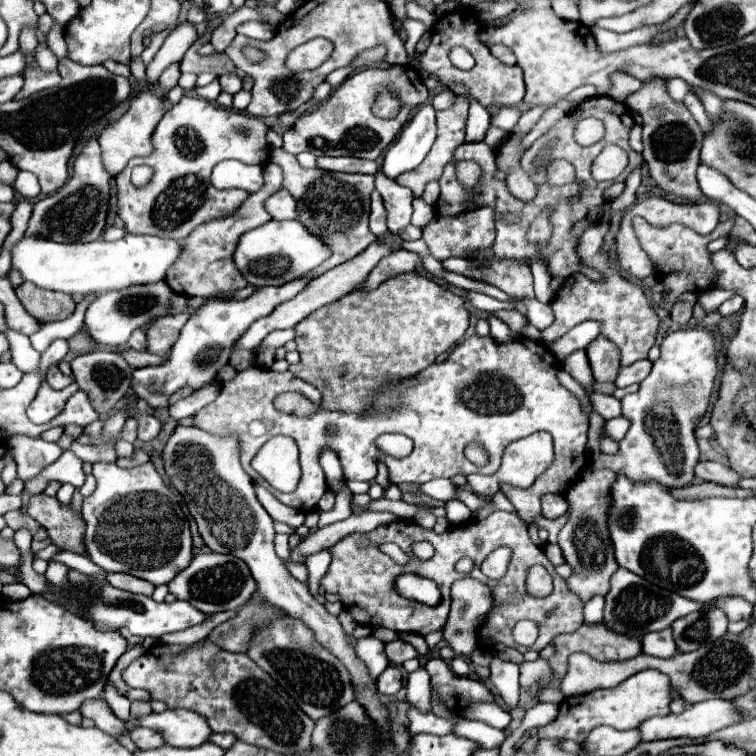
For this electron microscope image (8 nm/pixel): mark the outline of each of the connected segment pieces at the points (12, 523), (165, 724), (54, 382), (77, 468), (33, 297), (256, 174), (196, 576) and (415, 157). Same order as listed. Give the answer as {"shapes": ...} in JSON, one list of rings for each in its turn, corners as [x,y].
{"shapes":[[[[19,510],[7,512],[4,515],[4,519],[6,520],[7,526],[13,528],[14,531],[26,526],[31,531],[32,536],[34,536],[36,530],[41,526],[30,516],[23,515]]],[[[164,710],[162,714],[148,714],[140,718],[140,726],[160,732],[168,746],[194,748],[208,740],[212,734],[206,718],[190,710]]],[[[50,366],[50,368],[48,368],[46,380],[48,380],[48,384],[50,384],[54,390],[62,390],[62,388],[66,388],[68,384],[74,382],[70,376],[64,376],[64,374],[58,370],[58,366]]],[[[60,456],[53,464],[42,470],[42,474],[36,480],[26,482],[26,490],[30,494],[40,494],[50,480],[68,482],[76,488],[84,484],[84,472],[82,472],[82,460],[76,456]]],[[[22,282],[16,288],[16,296],[24,304],[26,312],[30,316],[34,316],[36,320],[50,318],[52,314],[54,314],[52,320],[64,320],[64,318],[72,316],[72,312],[74,312],[72,300],[66,300],[68,294],[44,290],[44,288],[38,288],[30,282]]],[[[224,160],[214,168],[212,184],[216,188],[242,188],[246,192],[256,192],[262,186],[262,166]]],[[[216,552],[194,556],[190,566],[184,568],[180,574],[176,574],[172,582],[168,582],[168,588],[178,600],[190,602],[204,614],[236,610],[256,594],[256,582],[250,574],[250,568],[232,554],[216,554]]],[[[424,104],[416,110],[414,118],[402,128],[396,142],[384,154],[380,172],[388,178],[396,178],[408,170],[414,170],[430,152],[436,138],[436,110]]]]}

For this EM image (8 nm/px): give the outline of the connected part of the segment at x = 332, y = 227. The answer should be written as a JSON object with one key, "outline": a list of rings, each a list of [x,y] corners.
{"outline":[[[284,148],[270,150],[270,162],[278,164],[284,172],[284,188],[296,200],[296,218],[310,232],[314,232],[314,236],[320,236],[320,240],[324,240],[328,248],[332,248],[332,256],[320,268],[304,274],[302,278],[316,278],[326,270],[342,264],[344,260],[352,260],[376,240],[376,236],[372,236],[372,232],[368,230],[368,202],[374,190],[374,176],[326,172],[320,168],[306,170],[296,162],[296,156],[288,154]]]}

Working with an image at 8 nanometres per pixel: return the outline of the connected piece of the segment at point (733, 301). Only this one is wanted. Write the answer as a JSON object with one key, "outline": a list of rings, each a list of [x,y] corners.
{"outline":[[[736,295],[728,300],[726,300],[721,308],[718,310],[722,316],[731,315],[737,311],[739,311],[744,306],[744,299]]]}

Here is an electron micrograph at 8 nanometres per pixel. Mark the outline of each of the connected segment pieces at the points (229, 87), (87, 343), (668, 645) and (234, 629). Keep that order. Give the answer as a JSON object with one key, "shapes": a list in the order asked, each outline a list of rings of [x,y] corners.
{"shapes":[[[[224,74],[218,78],[220,80],[220,86],[224,92],[228,94],[236,94],[242,90],[242,80],[236,76],[236,74]]],[[[86,330],[74,334],[74,336],[68,340],[68,344],[70,344],[70,350],[72,350],[74,354],[80,354],[80,352],[92,352],[92,350],[96,350],[96,348],[102,348],[102,346],[94,344],[94,342],[90,340],[90,336],[86,334]]],[[[660,630],[660,632],[650,632],[642,638],[642,652],[658,658],[672,658],[676,654],[676,644],[672,640],[672,630]]],[[[252,600],[232,620],[216,626],[206,640],[218,644],[220,648],[224,648],[228,652],[244,652],[246,646],[248,646],[252,628],[258,626],[260,622],[264,622],[264,620],[274,618],[274,616],[282,616],[278,612],[278,608],[270,606],[268,602],[256,604]]]]}

